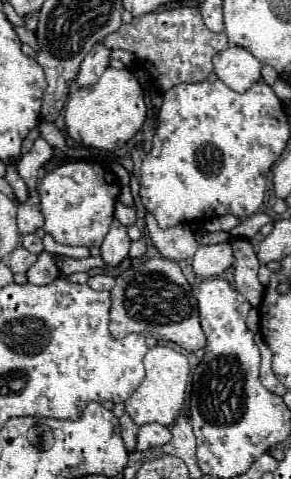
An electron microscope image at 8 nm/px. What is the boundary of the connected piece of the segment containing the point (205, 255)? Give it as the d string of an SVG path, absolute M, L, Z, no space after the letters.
M215 244L215 246L199 246L195 252L191 266L197 276L213 278L223 274L233 264L233 250L231 244Z

